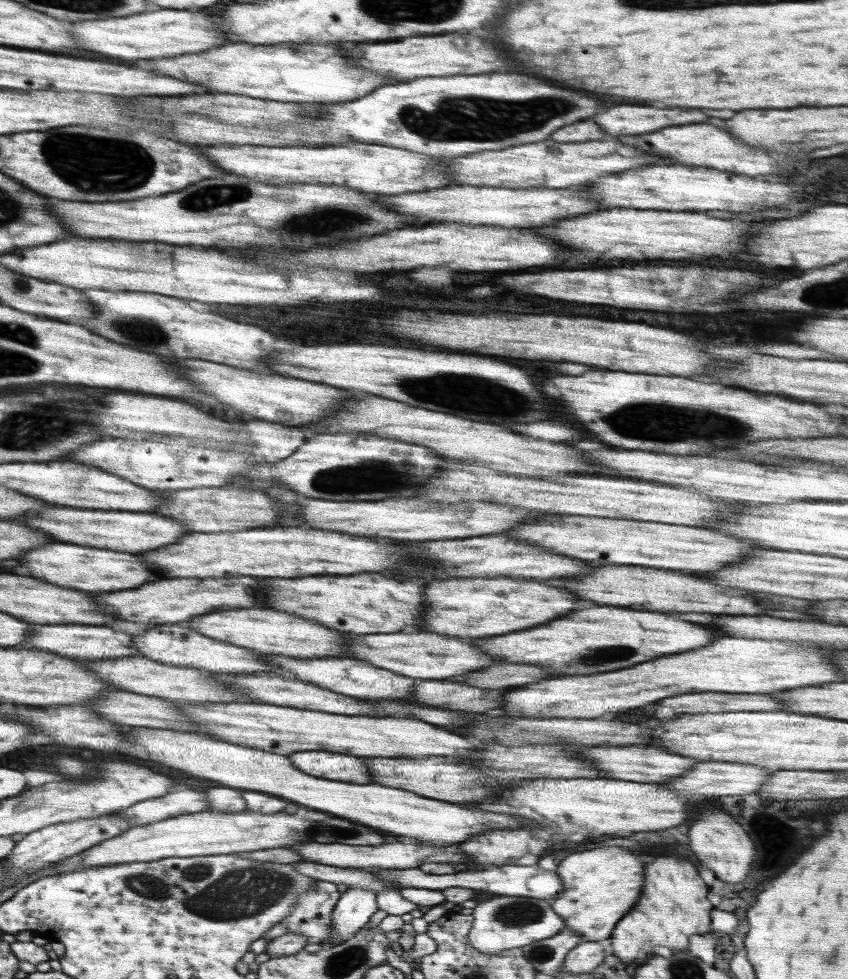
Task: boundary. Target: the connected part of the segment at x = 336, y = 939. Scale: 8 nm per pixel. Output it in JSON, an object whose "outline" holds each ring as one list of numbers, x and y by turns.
{"outline":[[348,888,342,892,332,911,332,939,322,941,324,948,345,941,368,924,372,914,378,912,377,894,366,888]]}

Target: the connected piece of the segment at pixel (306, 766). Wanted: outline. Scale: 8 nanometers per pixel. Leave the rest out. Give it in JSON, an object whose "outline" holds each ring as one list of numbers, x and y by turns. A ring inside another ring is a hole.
{"outline":[[296,752,290,756,294,766,318,778,334,778,342,782,370,782,368,764,362,758,336,752]]}

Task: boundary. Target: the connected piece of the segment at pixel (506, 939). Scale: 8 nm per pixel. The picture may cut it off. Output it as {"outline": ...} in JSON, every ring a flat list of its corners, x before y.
{"outline":[[494,896,477,904,472,914,474,922,468,934,469,943,474,949,488,954,496,954,506,949,520,949,542,938,552,938,562,928,566,928,564,920,554,914,548,900,524,896]]}

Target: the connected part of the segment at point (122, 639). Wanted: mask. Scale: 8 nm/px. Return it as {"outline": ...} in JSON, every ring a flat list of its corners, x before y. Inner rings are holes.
{"outline":[[48,624,30,638,30,648,50,650,56,654,66,654,70,658,122,658,122,656,140,656,132,643,132,636,126,632,114,632,110,626,66,626,66,624]]}

